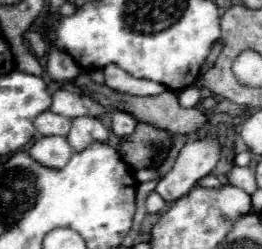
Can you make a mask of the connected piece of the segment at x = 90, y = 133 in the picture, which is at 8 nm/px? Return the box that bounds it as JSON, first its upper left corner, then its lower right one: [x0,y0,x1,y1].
[68,116,108,150]

